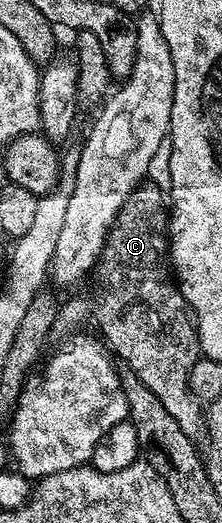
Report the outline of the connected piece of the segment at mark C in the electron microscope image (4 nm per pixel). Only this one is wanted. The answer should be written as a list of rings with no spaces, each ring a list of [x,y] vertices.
[[[141,184],[122,206],[118,220],[112,225],[104,249],[93,267],[95,296],[92,299],[92,315],[96,323],[98,319],[105,346],[119,360],[122,358],[126,362],[125,370],[136,373],[136,377],[144,381],[144,385],[160,399],[160,405],[168,409],[176,425],[180,425],[186,435],[198,437],[204,431],[204,407],[190,391],[192,365],[196,365],[200,358],[198,329],[193,314],[187,308],[186,299],[172,278],[172,267],[168,262],[168,224],[164,193],[154,184]]]

